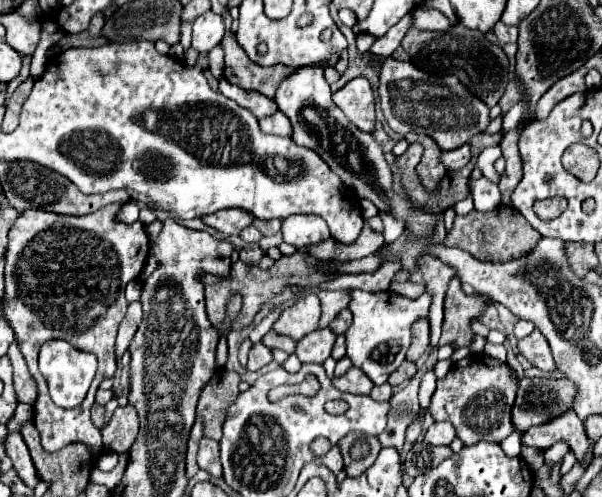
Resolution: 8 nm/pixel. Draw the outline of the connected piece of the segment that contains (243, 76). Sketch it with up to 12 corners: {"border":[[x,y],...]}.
{"border":[[226,25],[224,79],[274,99],[286,65],[254,65]]}

